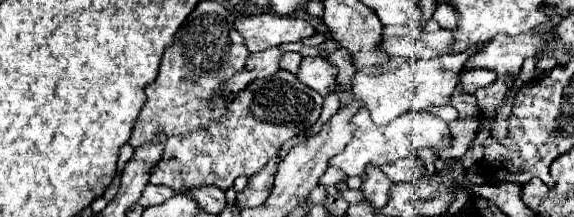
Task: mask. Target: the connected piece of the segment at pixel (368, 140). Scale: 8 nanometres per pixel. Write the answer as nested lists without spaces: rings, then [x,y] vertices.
[[[358,110],[356,116],[352,116],[350,120],[356,130],[352,134],[352,140],[346,144],[346,148],[330,158],[330,166],[336,166],[340,168],[346,176],[362,176],[366,166],[382,166],[382,164],[388,164],[388,162],[394,162],[394,160],[400,160],[400,158],[410,158],[412,154],[424,150],[424,148],[432,148],[436,150],[438,154],[446,150],[446,146],[442,144],[442,136],[448,134],[448,124],[434,116],[434,114],[428,114],[428,112],[406,112],[402,116],[398,116],[396,120],[392,120],[390,124],[378,128],[366,110]]]

